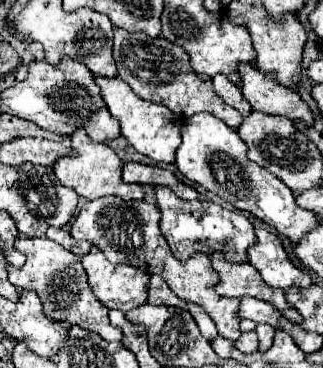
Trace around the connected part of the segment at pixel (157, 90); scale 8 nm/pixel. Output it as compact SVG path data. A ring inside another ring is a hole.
M115 29L113 57L117 63L119 77L141 99L165 105L169 111L173 111L179 117L193 117L195 113L201 113L201 111L213 113L217 119L221 119L225 125L229 125L235 131L243 123L243 117L213 91L213 83L201 81L201 77L197 77L197 73L189 63L187 51L173 45L165 37L153 39L145 33L129 33L123 29Z

